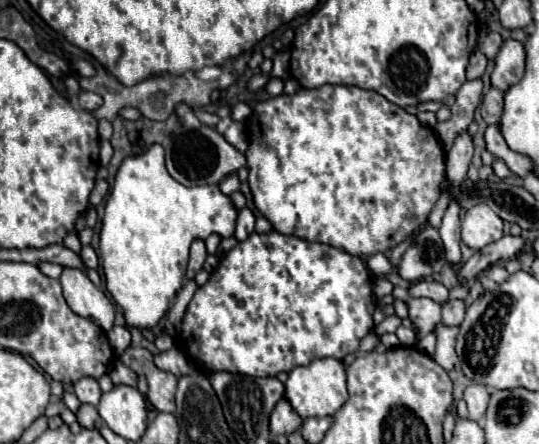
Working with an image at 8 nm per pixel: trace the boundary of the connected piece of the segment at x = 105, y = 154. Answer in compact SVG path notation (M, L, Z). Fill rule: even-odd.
M102 139L99 142L99 148L99 164L106 167L111 160L111 155L113 155L113 147L111 147L111 143L108 140Z

